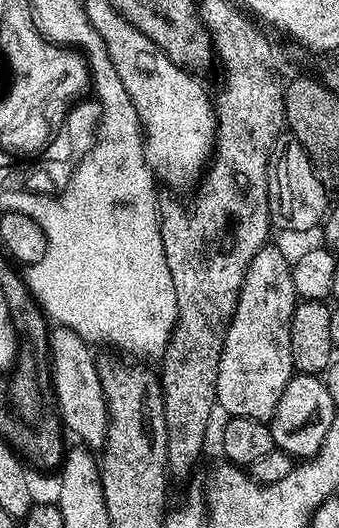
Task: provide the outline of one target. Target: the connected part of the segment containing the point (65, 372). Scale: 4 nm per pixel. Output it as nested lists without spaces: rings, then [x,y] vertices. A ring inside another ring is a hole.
[[[55,326],[49,332],[49,370],[54,378],[54,391],[58,394],[58,411],[61,422],[90,449],[101,449],[106,445],[106,430],[110,414],[106,408],[104,389],[98,372],[98,359],[93,355],[91,344],[83,341],[72,329]]]

